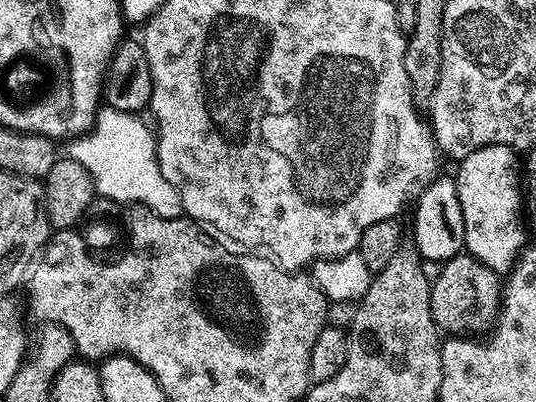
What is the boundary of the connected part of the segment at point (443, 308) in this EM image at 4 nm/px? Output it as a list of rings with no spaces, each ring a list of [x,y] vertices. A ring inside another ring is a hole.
[[[461,253],[444,260],[441,271],[431,284],[430,309],[441,332],[452,337],[476,337],[495,324],[502,302],[502,279],[479,259]]]

